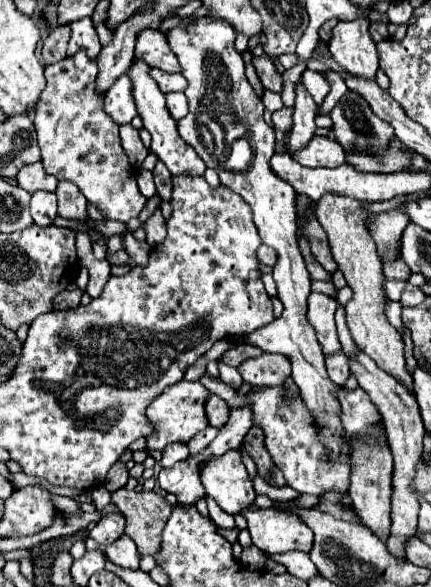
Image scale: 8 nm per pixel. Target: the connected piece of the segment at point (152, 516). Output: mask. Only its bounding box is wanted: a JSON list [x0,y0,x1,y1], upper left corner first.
[112,489,172,555]

